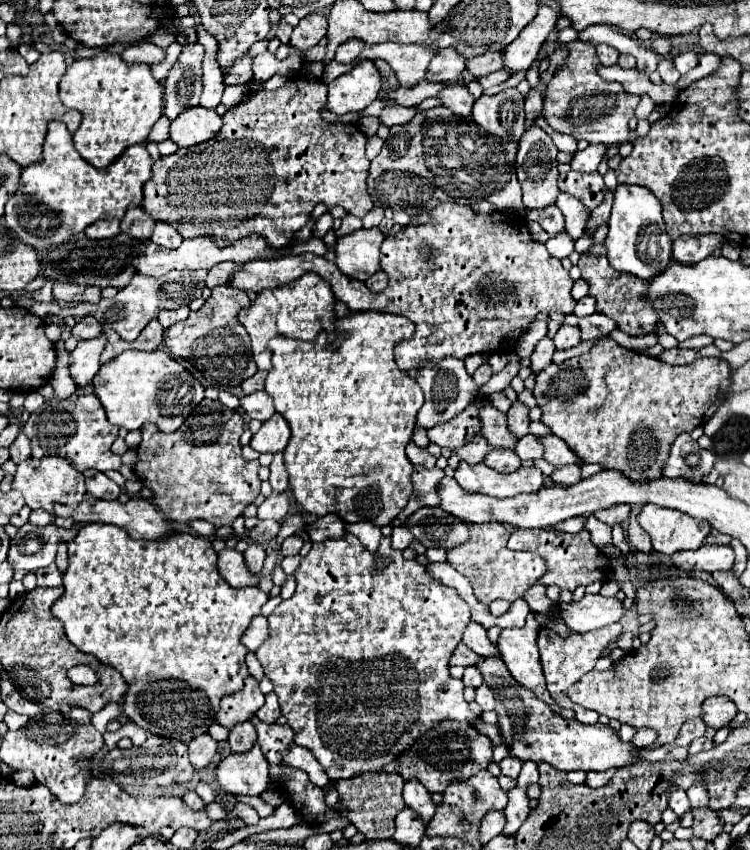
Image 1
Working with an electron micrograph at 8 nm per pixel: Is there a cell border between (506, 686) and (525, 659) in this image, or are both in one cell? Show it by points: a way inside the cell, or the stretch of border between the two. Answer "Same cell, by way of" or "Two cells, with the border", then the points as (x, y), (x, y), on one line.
Two cells, with the border (500, 655), (512, 677), (520, 685), (534, 693), (538, 699), (547, 703), (550, 709), (555, 712)

